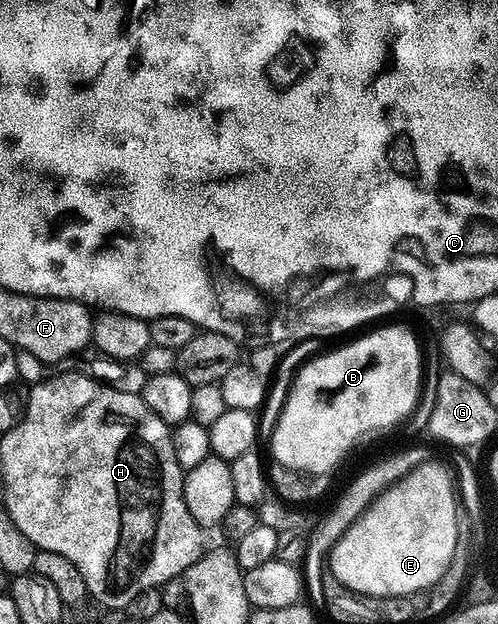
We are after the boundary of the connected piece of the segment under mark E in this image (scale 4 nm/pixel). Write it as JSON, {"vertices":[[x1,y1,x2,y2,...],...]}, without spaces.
{"vertices":[[427,460,377,495,368,509,337,540,330,553,331,577,354,594,370,596,391,596,400,594,400,590,429,589,432,578,444,570,444,562,448,562,448,554,452,554,452,538,456,538,458,521,458,516,452,513,452,506,457,502,458,494,454,486,452,490,452,478,447,468,440,462]]}

